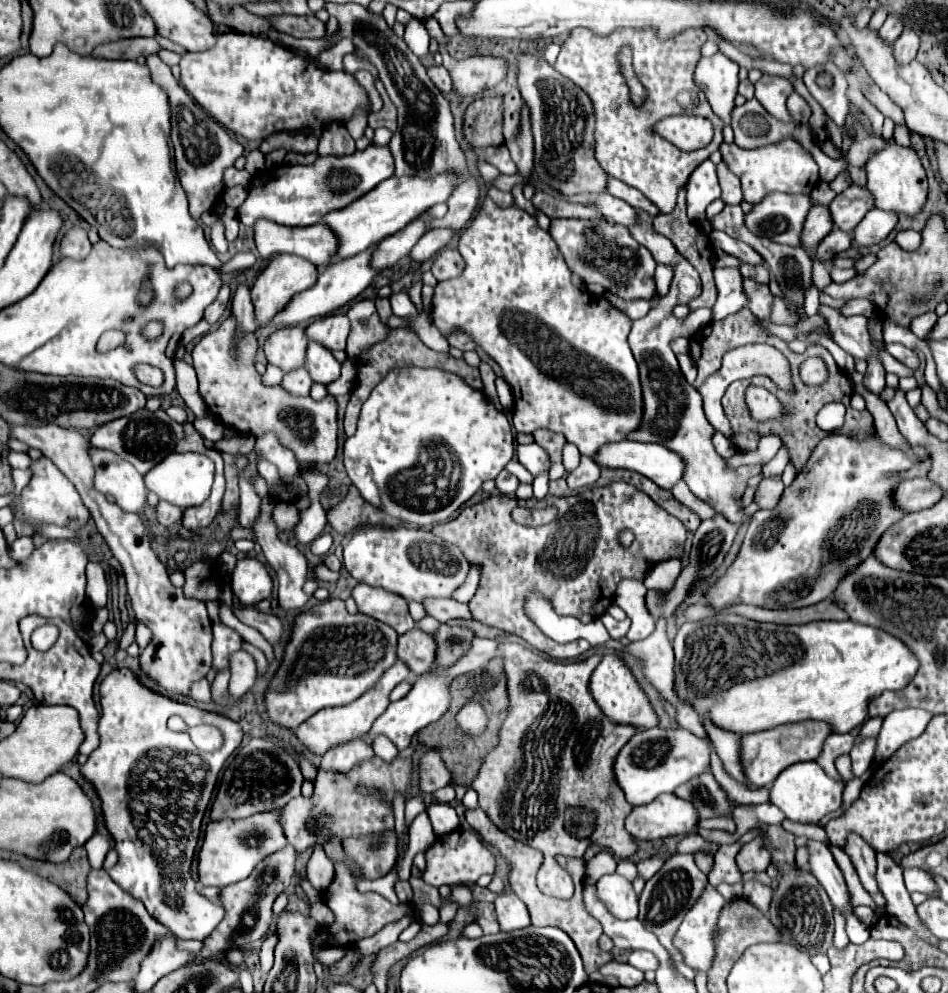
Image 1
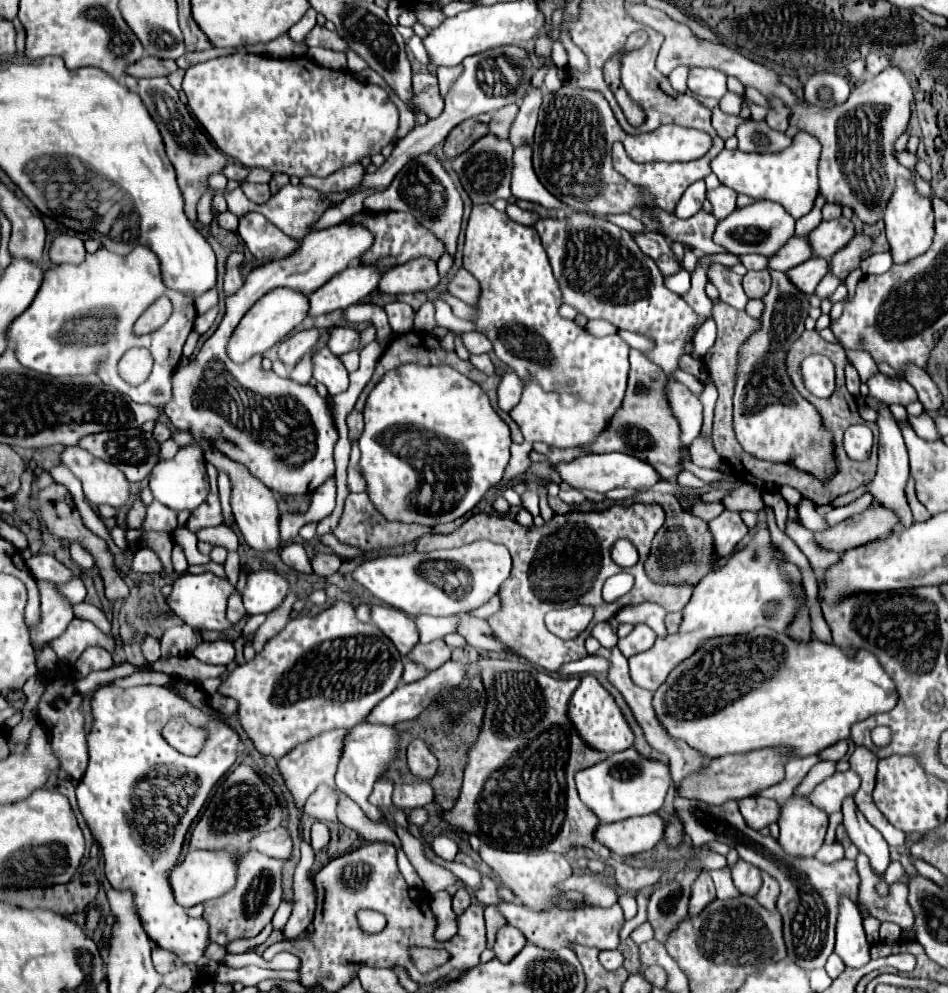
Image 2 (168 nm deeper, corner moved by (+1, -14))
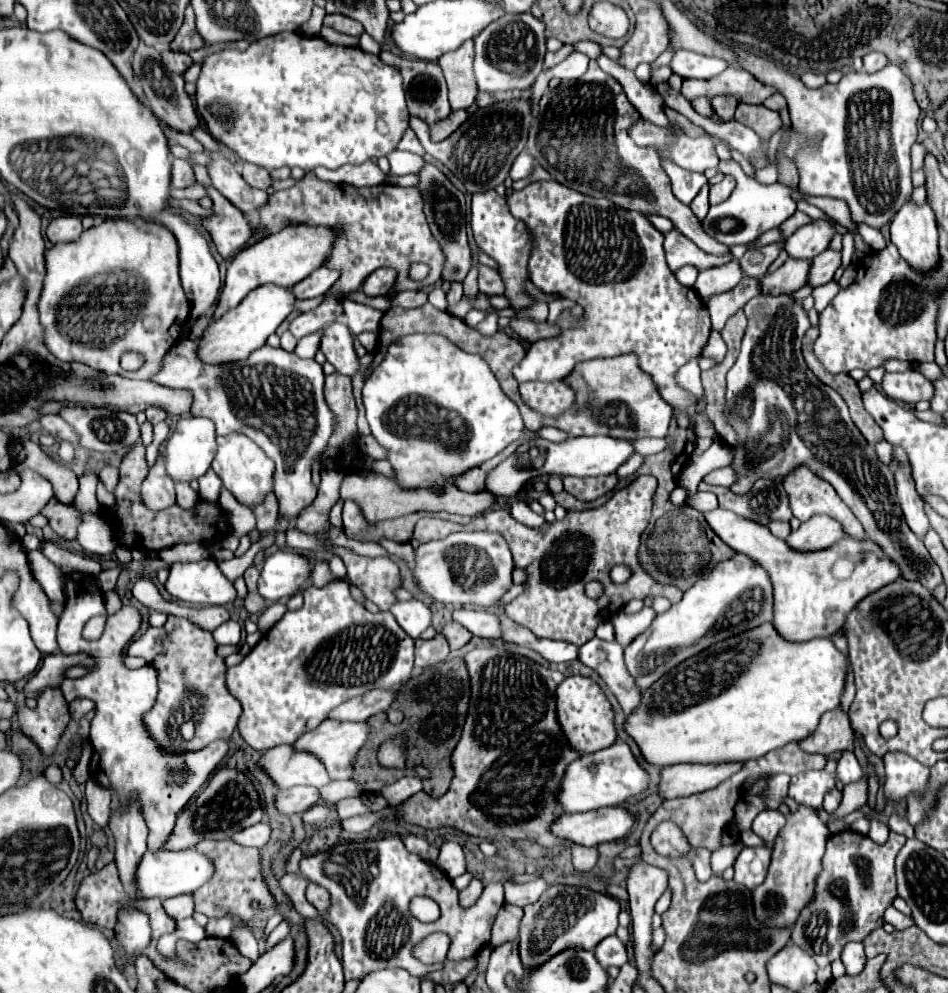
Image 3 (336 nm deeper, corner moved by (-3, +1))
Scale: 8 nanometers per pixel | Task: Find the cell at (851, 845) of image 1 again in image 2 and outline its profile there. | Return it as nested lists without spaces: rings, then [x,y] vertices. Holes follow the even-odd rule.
[[[838,741],[838,743],[830,745],[830,747],[826,747],[824,751],[820,751],[818,755],[820,755],[822,761],[840,761],[846,755],[846,751],[848,751],[848,743],[846,741]]]

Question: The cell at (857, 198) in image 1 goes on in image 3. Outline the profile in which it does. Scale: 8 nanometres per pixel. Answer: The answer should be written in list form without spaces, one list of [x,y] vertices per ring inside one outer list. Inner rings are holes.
[[[812,220],[810,224],[798,228],[784,244],[790,258],[812,260],[828,248],[828,242],[834,236],[834,228],[826,220]]]

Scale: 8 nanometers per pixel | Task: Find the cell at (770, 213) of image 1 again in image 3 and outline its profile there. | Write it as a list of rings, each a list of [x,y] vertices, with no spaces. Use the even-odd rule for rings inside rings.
[[[722,160],[718,167],[720,170],[724,170],[726,174],[736,176],[736,182],[738,182],[738,186],[730,194],[730,198],[718,206],[710,206],[706,218],[702,220],[708,236],[712,236],[714,240],[720,240],[720,244],[736,246],[736,244],[752,242],[760,234],[764,234],[766,230],[780,226],[784,220],[788,220],[796,212],[796,202],[790,198],[790,192],[792,192],[790,188],[786,188],[778,182],[770,184],[770,186],[762,186],[754,178],[746,176],[742,172],[740,164],[734,160]]]

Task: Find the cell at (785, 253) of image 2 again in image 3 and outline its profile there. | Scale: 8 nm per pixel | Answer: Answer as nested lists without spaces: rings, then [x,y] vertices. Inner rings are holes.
[[[774,242],[774,244],[768,244],[768,246],[762,246],[762,248],[752,248],[748,250],[740,260],[740,270],[744,276],[748,278],[762,278],[768,270],[768,266],[776,260],[778,252],[782,248],[782,242]]]

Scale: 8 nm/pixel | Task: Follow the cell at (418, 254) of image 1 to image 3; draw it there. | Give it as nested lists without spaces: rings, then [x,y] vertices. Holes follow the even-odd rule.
[[[378,268],[376,272],[372,272],[364,284],[362,284],[362,292],[366,296],[382,296],[382,294],[388,294],[388,290],[392,288],[396,280],[396,270],[392,268]]]

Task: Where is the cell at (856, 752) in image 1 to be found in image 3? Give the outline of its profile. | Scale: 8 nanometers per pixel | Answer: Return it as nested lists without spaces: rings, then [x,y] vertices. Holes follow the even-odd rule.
[[[818,770],[818,772],[802,772],[802,774],[792,776],[788,796],[794,798],[798,804],[820,808],[824,794],[832,786],[836,786],[834,784],[834,774],[826,774],[824,770]]]

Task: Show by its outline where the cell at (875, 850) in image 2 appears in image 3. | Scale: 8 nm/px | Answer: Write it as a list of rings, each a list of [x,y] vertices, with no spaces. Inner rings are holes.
[[[844,750],[842,752],[842,756],[838,758],[836,774],[842,778],[844,784],[854,782],[854,780],[858,780],[862,776],[862,768],[860,768],[860,764],[858,764],[858,760],[856,760],[852,750]]]

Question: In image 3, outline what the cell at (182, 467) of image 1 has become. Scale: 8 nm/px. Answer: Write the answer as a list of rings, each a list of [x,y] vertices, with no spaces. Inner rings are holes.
[[[188,416],[180,418],[176,430],[170,434],[164,454],[166,454],[166,470],[174,480],[194,480],[200,478],[212,464],[216,456],[216,442],[214,442],[214,424],[208,418],[198,418],[198,416]]]

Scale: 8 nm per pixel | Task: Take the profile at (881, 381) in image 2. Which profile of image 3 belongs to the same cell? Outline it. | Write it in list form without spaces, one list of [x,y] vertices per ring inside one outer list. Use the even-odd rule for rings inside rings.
[[[908,370],[898,374],[884,374],[882,390],[888,398],[904,404],[916,404],[920,400],[932,400],[932,382],[926,380],[920,372]]]

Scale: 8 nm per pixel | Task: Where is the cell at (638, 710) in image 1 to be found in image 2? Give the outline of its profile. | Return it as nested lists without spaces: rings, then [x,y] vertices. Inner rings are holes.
[[[584,675],[580,681],[580,687],[574,691],[572,699],[570,699],[570,707],[568,707],[568,715],[574,723],[574,727],[578,729],[580,737],[594,749],[598,751],[606,751],[606,753],[614,753],[614,751],[624,751],[628,747],[632,747],[634,743],[634,733],[628,725],[628,721],[624,719],[618,703],[614,701],[614,697],[600,685],[600,681],[594,675]]]

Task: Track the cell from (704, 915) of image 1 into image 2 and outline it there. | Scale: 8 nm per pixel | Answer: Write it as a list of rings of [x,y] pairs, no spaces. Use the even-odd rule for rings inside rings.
[[[702,873],[694,887],[692,887],[692,897],[690,897],[690,917],[698,915],[700,911],[704,911],[704,907],[708,907],[708,903],[712,903],[712,899],[716,899],[716,891],[714,891],[714,883],[712,879]]]

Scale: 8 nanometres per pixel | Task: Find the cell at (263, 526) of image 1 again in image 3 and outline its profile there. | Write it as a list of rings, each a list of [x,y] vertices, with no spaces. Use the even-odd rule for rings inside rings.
[[[228,434],[218,436],[218,454],[212,462],[212,470],[218,472],[224,488],[228,488],[234,498],[244,506],[254,506],[264,500],[264,496],[272,490],[272,474],[274,474],[274,462],[258,448],[248,436],[244,434]]]

